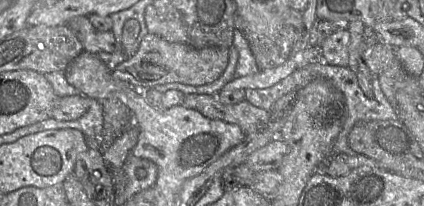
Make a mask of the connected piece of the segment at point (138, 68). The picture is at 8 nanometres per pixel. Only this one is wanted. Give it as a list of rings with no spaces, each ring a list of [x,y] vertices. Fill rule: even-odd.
[[[147,33],[141,40],[136,53],[117,65],[112,70],[112,74],[114,78],[140,91],[175,82],[202,86],[216,81],[224,73],[228,62],[229,48],[227,47],[196,49],[183,43],[168,42],[154,34]]]

